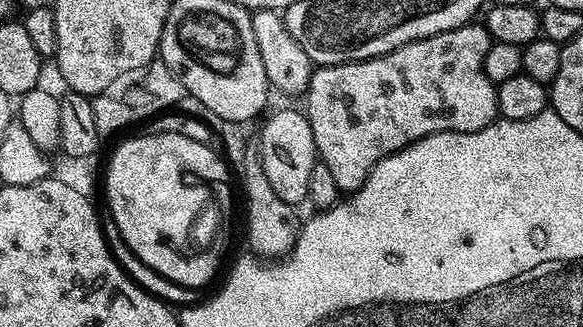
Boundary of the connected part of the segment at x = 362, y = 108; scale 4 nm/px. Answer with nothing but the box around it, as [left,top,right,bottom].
[306,22,497,194]

